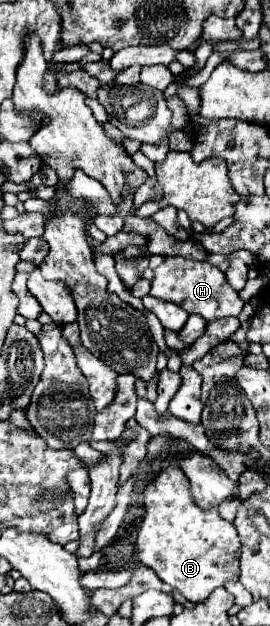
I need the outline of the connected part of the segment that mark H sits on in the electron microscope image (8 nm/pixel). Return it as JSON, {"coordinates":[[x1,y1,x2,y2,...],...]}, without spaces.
{"coordinates":[[168,256,156,270,154,270,154,280,152,280,152,296,174,302,182,306,188,314,198,314,206,322,212,318,224,318,224,316,238,316,246,304,238,296,238,292,226,282,226,276,210,262,192,262,186,258,176,258]]}

